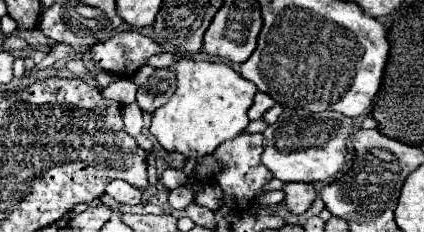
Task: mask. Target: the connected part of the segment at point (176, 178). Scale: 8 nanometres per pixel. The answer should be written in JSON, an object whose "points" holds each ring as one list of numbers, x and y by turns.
{"points":[[169,168,169,170,165,170,163,176,161,176,161,184,163,184,165,188,169,188,169,190,175,190,175,188,179,188,179,186,185,184,185,178,187,178,187,176,185,176,183,170]]}

